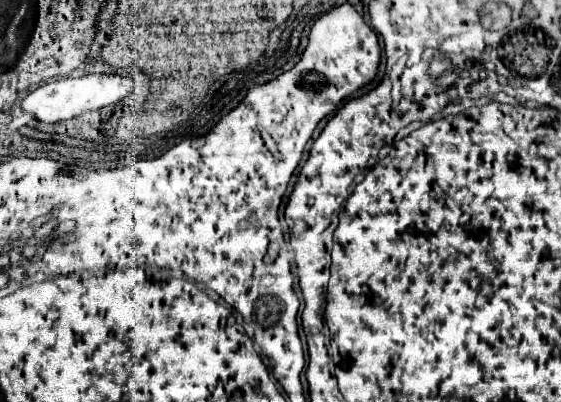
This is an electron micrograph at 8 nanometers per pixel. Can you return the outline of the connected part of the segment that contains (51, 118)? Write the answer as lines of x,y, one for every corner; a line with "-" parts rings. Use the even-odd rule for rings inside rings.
83,75
75,79
61,79
31,91
21,101
21,109
25,113
31,113
41,123
59,123
59,121
73,119
81,113
101,109
121,101
137,85
137,81
139,77
119,77
119,75

